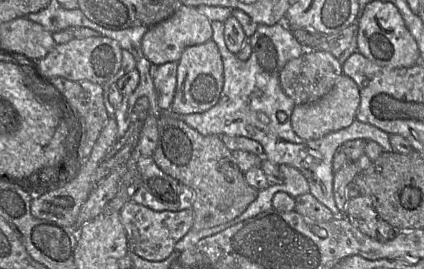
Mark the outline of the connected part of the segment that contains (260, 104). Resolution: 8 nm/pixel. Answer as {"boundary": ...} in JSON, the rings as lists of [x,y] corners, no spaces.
{"boundary":[[[211,21],[212,41],[220,52],[224,85],[218,103],[203,113],[176,114],[171,109],[162,110],[161,114],[175,116],[197,130],[202,135],[236,135],[259,142],[264,149],[264,157],[281,165],[286,164],[298,169],[309,184],[309,193],[326,206],[335,217],[340,216],[333,194],[334,171],[332,160],[335,151],[343,143],[363,139],[375,141],[383,151],[392,152],[389,134],[381,129],[354,120],[349,126],[328,133],[318,139],[300,138],[292,129],[290,117],[296,104],[282,90],[279,75],[283,67],[291,59],[299,57],[305,49],[294,37],[287,23],[277,23],[272,26],[258,25],[255,33],[249,38],[252,52],[246,61],[242,61],[231,53],[224,40],[224,23]]]}

